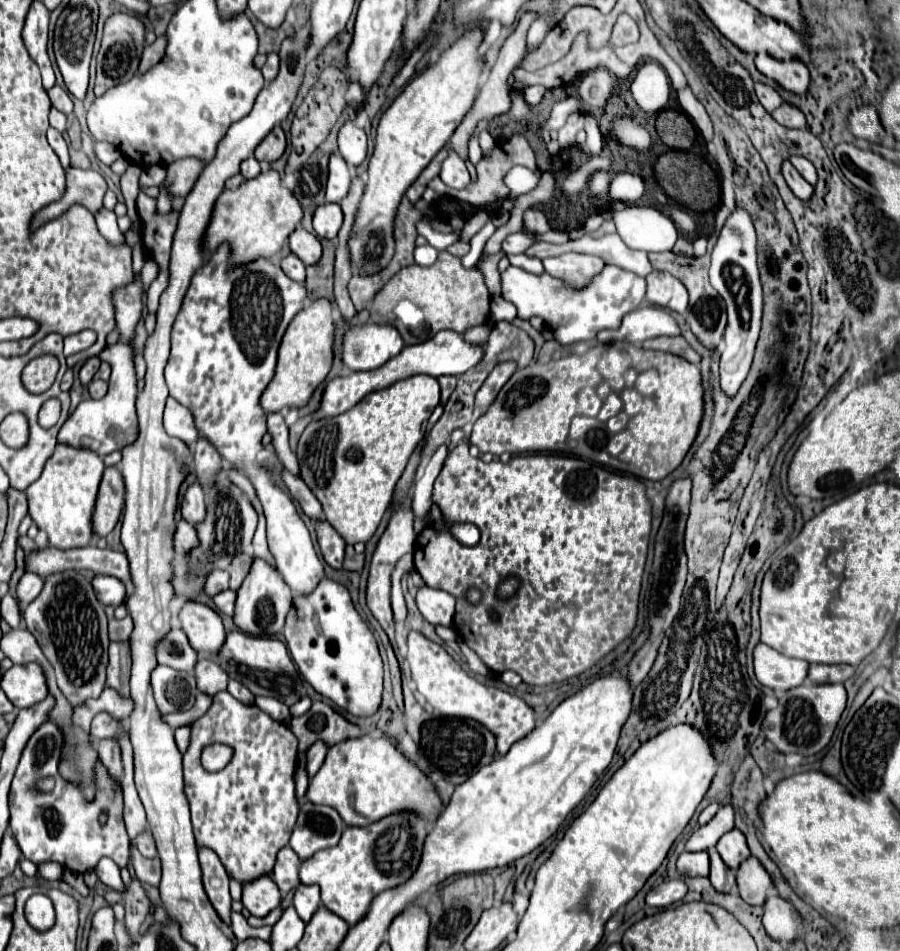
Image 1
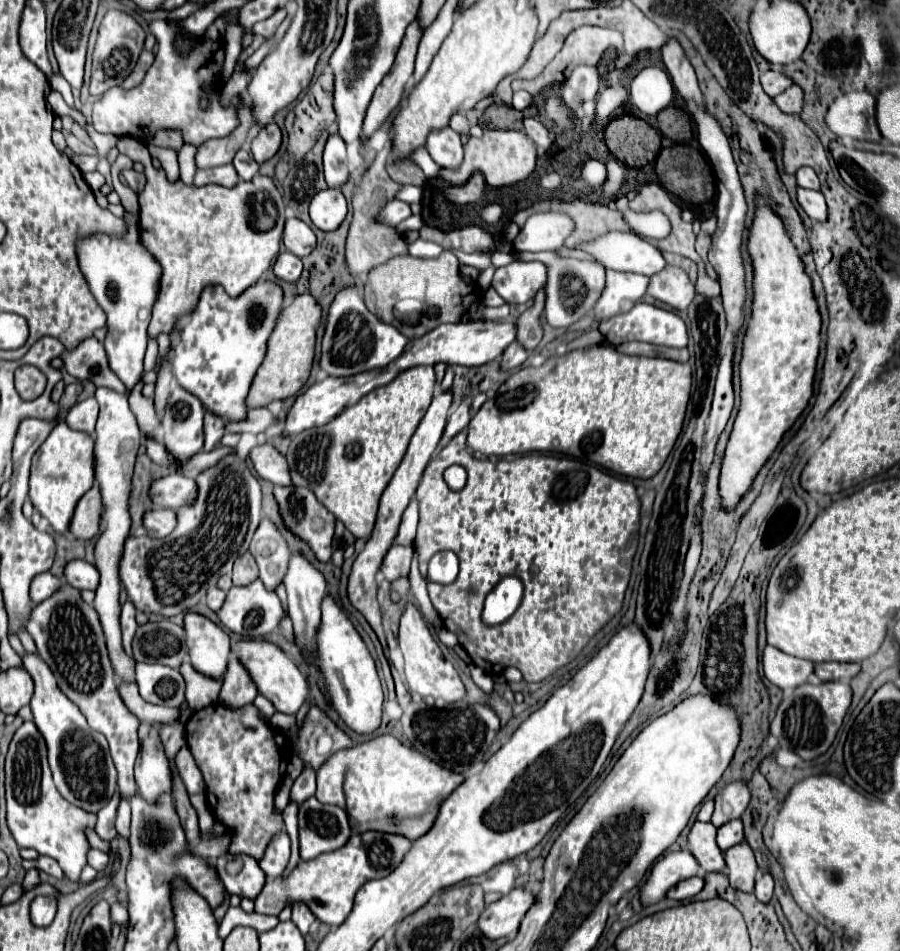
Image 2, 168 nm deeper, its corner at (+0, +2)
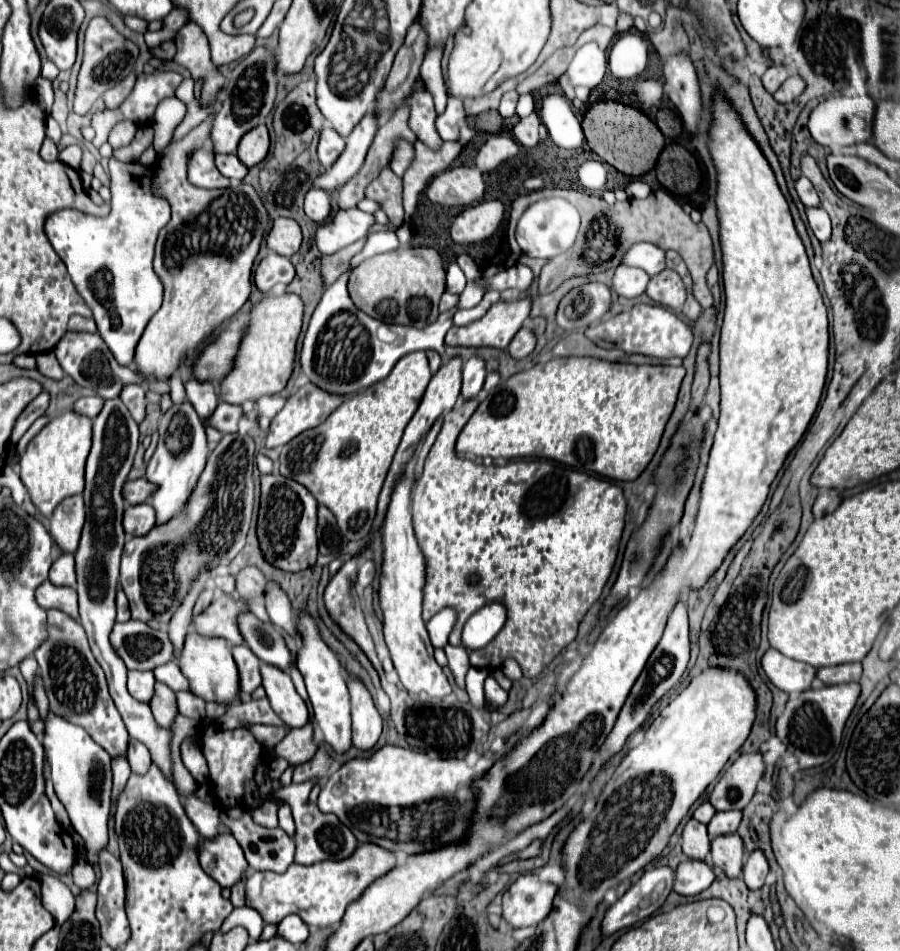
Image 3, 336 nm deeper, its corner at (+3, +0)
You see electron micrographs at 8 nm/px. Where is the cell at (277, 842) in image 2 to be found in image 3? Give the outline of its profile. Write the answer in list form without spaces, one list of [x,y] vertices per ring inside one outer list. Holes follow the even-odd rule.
[[[229,807],[229,809],[221,809],[219,811],[221,817],[221,825],[227,827],[231,831],[231,835],[237,839],[237,843],[241,845],[245,859],[249,863],[251,869],[255,871],[273,871],[273,873],[283,873],[287,871],[287,867],[295,861],[295,841],[293,837],[289,837],[281,827],[275,829],[265,829],[261,825],[255,825],[249,811],[245,807]]]

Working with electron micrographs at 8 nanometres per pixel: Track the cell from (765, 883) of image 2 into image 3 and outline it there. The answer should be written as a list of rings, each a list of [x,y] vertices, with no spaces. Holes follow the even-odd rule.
[[[755,849],[755,851],[751,851],[751,853],[745,855],[741,879],[745,881],[745,885],[747,885],[749,889],[759,889],[759,887],[763,887],[767,873],[769,873],[769,865],[767,865],[767,859],[765,859],[763,851]]]

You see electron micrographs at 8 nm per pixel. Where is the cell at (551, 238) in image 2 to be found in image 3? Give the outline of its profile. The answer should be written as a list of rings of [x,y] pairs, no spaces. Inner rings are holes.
[[[549,197],[549,199],[539,199],[525,209],[525,213],[521,215],[521,219],[517,223],[515,237],[525,255],[539,257],[539,259],[553,259],[557,255],[565,253],[573,245],[577,231],[579,231],[577,209],[561,197]]]

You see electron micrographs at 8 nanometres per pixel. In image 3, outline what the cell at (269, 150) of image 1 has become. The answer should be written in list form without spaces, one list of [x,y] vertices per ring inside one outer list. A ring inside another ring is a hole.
[[[259,125],[259,127],[247,131],[247,135],[243,135],[237,157],[243,165],[253,167],[265,159],[267,151],[269,151],[269,133],[267,133],[265,125]]]

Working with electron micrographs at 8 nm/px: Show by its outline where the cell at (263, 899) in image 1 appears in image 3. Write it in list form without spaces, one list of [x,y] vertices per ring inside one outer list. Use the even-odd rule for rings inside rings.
[[[217,833],[213,839],[201,839],[201,867],[221,887],[231,887],[247,871],[245,855],[233,835]]]

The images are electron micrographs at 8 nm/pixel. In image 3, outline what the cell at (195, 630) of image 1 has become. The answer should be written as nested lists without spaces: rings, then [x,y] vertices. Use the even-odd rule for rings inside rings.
[[[187,633],[185,647],[179,657],[179,669],[189,681],[189,691],[205,701],[217,701],[223,705],[243,701],[239,691],[239,671],[231,655],[231,647],[221,637],[201,637],[197,633]]]

